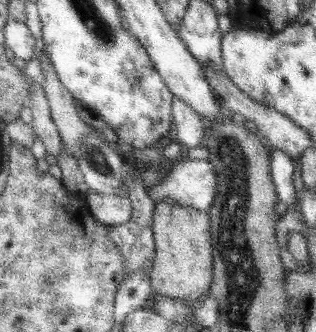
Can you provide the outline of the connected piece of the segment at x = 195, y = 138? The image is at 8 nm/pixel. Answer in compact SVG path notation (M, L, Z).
M173 96L172 124L176 128L177 142L184 149L201 147L208 134L208 125L186 102Z

